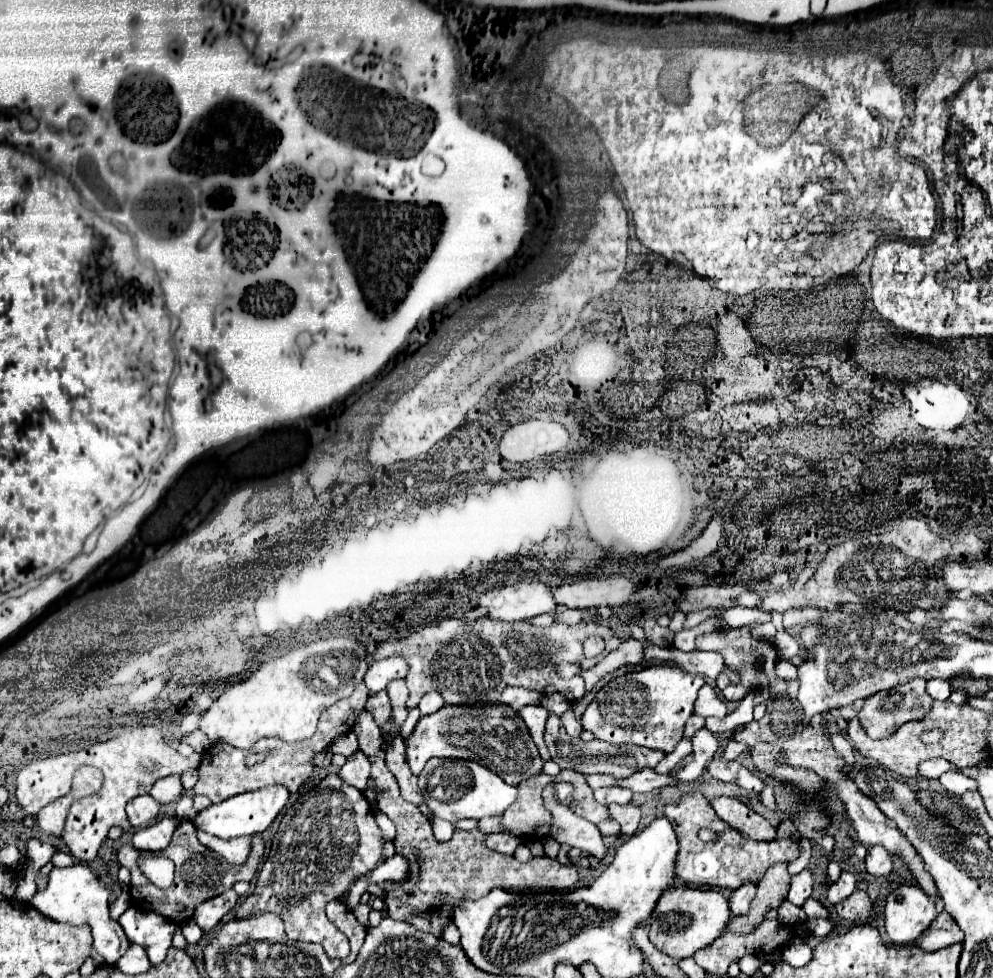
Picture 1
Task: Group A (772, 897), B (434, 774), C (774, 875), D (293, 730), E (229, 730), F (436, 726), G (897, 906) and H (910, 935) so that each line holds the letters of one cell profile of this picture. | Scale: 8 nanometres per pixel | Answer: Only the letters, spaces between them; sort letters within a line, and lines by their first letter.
A C
B
D E
F
G H

